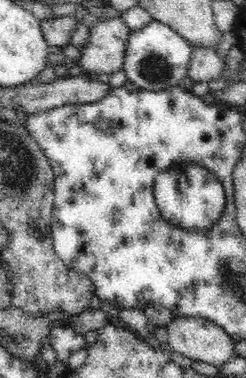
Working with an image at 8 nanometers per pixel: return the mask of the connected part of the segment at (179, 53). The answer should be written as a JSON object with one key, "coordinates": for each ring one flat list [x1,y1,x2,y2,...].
{"coordinates":[[152,20,142,29,132,31,126,41,123,70,127,81,148,91,162,91,178,86,181,79,187,76,193,47,186,39,182,39,172,27]]}

